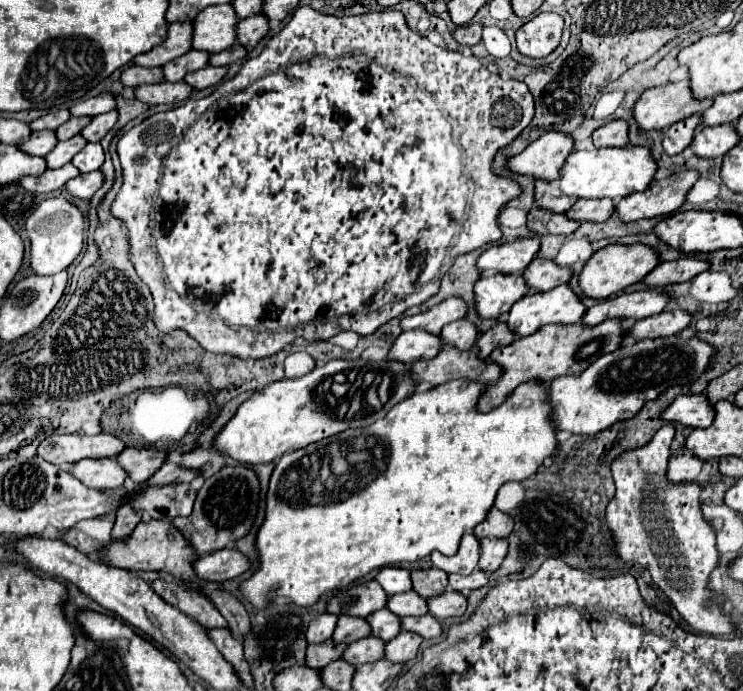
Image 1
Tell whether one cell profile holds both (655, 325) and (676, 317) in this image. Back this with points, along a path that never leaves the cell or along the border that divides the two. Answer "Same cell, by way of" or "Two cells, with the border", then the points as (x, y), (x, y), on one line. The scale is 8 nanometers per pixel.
Same cell, by way of (672, 326)

